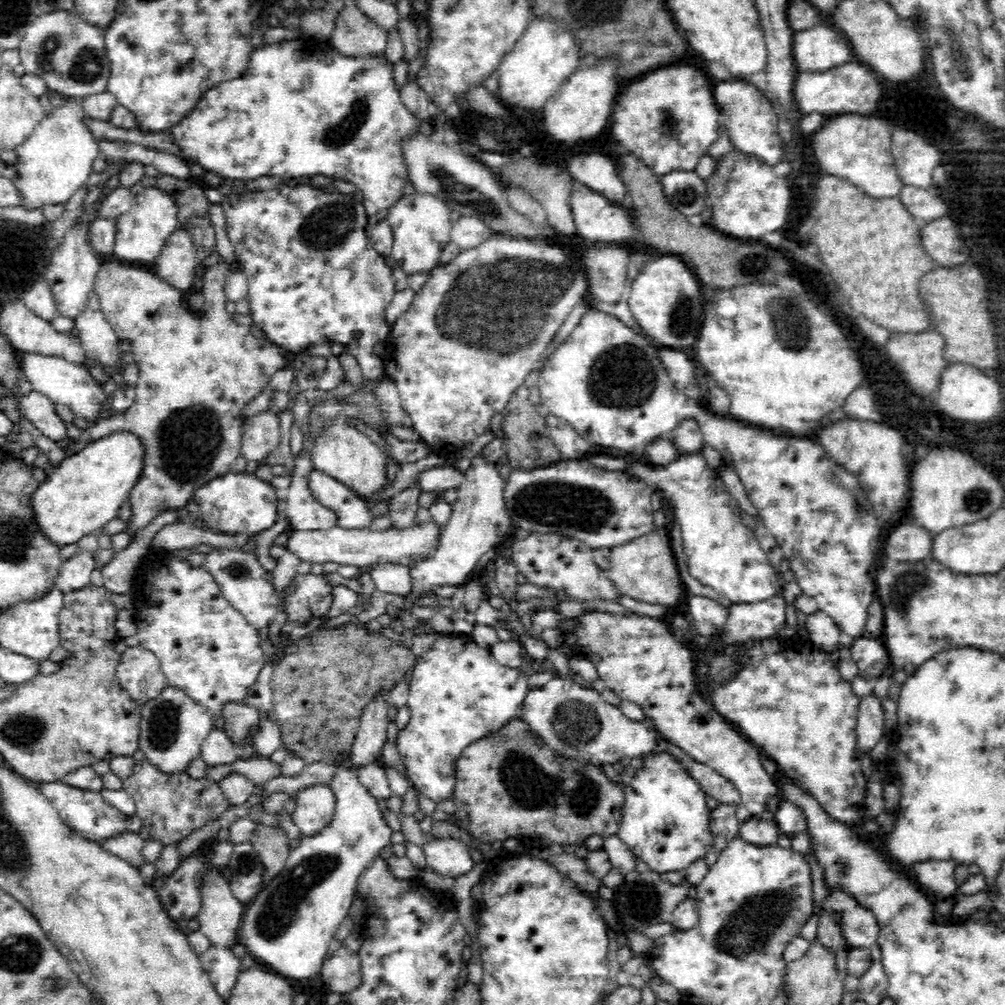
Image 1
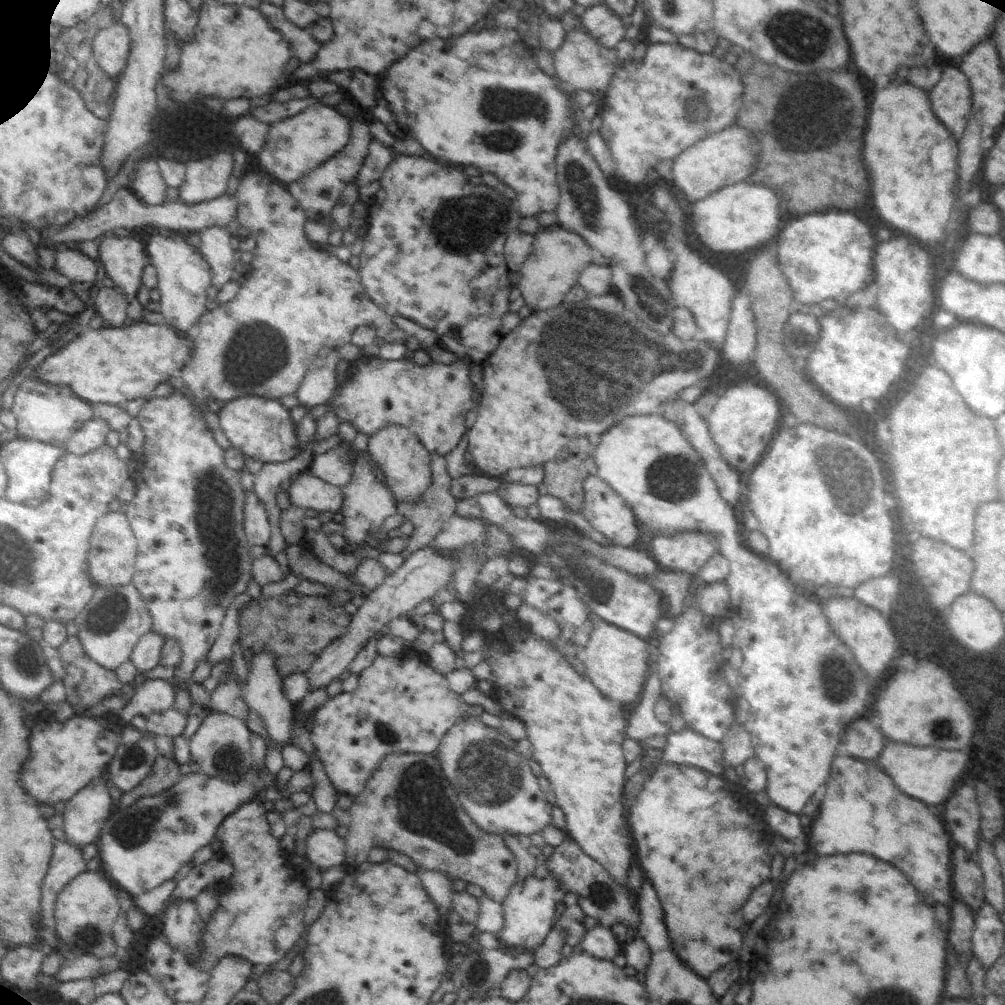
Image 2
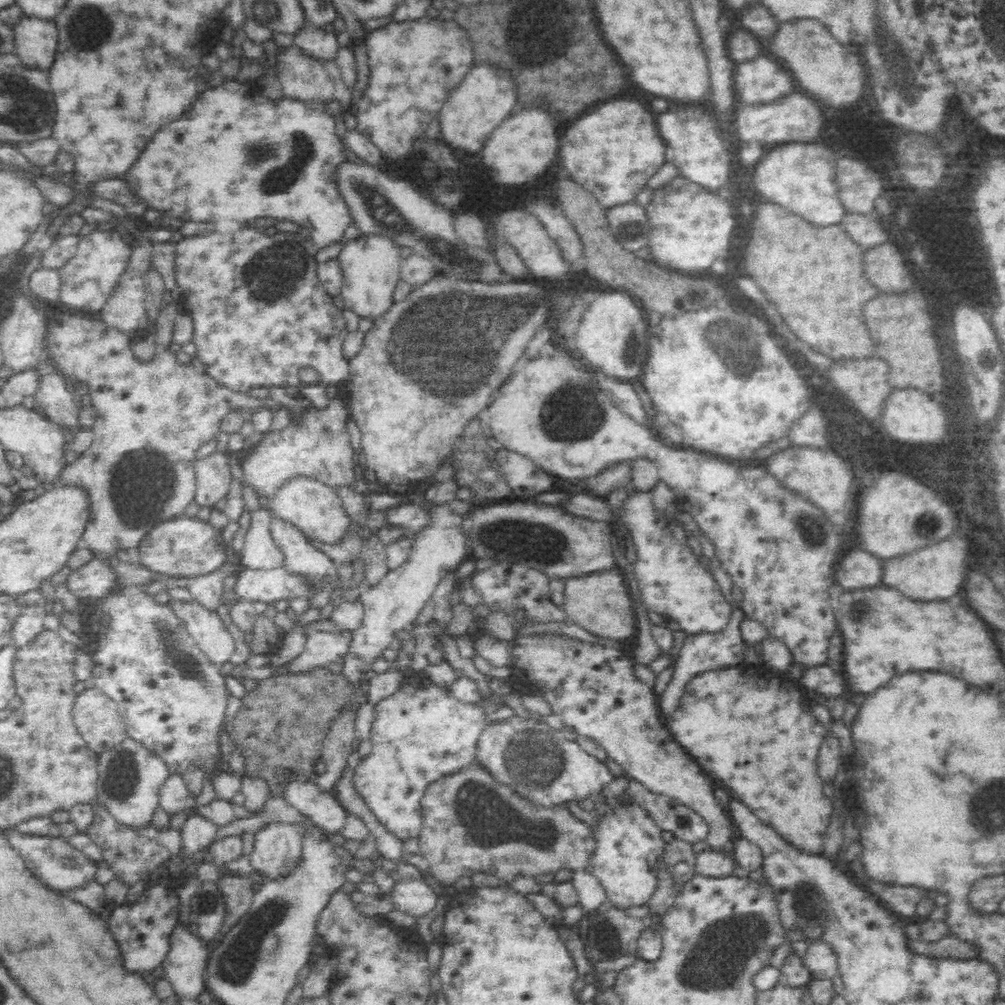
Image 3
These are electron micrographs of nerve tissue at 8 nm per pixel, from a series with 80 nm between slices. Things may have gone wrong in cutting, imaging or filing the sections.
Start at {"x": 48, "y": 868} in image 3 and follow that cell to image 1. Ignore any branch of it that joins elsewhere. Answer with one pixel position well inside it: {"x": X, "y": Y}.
{"x": 89, "y": 816}

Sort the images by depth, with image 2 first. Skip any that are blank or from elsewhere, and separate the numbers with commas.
2, 3, 1

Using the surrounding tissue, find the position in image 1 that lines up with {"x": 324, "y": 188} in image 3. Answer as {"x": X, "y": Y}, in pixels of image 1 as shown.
{"x": 377, "y": 150}

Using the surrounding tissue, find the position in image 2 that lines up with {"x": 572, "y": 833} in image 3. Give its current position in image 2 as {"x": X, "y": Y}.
{"x": 494, "y": 854}

